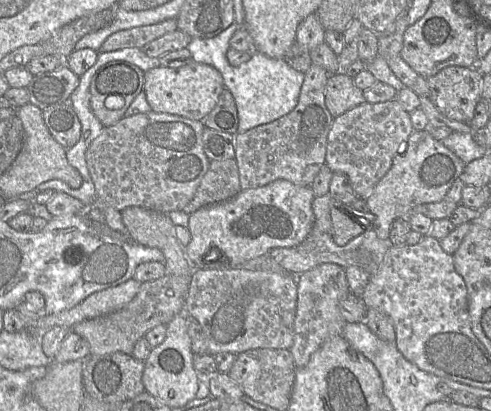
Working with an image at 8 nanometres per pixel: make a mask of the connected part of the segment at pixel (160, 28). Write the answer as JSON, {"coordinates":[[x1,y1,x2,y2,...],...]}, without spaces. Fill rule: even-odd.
{"coordinates":[[177,19,120,30,111,34,102,44,98,52,110,52,124,48,142,48,147,43,177,30]]}

